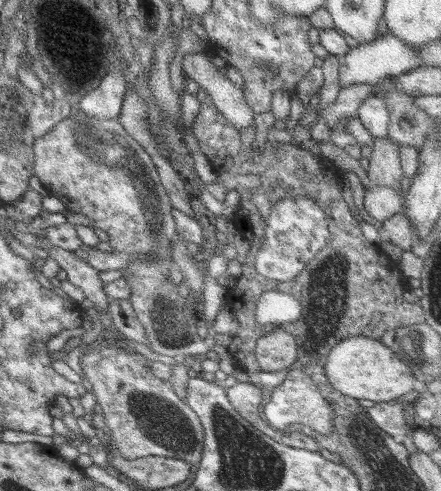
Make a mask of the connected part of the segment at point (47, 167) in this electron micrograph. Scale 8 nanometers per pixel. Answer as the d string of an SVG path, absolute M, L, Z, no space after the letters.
M61 119L32 144L32 175L49 195L62 202L65 210L85 216L94 228L107 233L111 253L121 252L137 258L123 268L119 276L129 287L128 304L144 329L147 348L159 355L182 359L212 349L214 342L199 339L197 318L179 296L169 279L172 262L169 242L176 235L172 206L159 176L147 154L135 140L131 140L131 156L135 156L135 170L107 170L109 166L95 164L85 156L83 146L73 138L73 130L81 120Z

